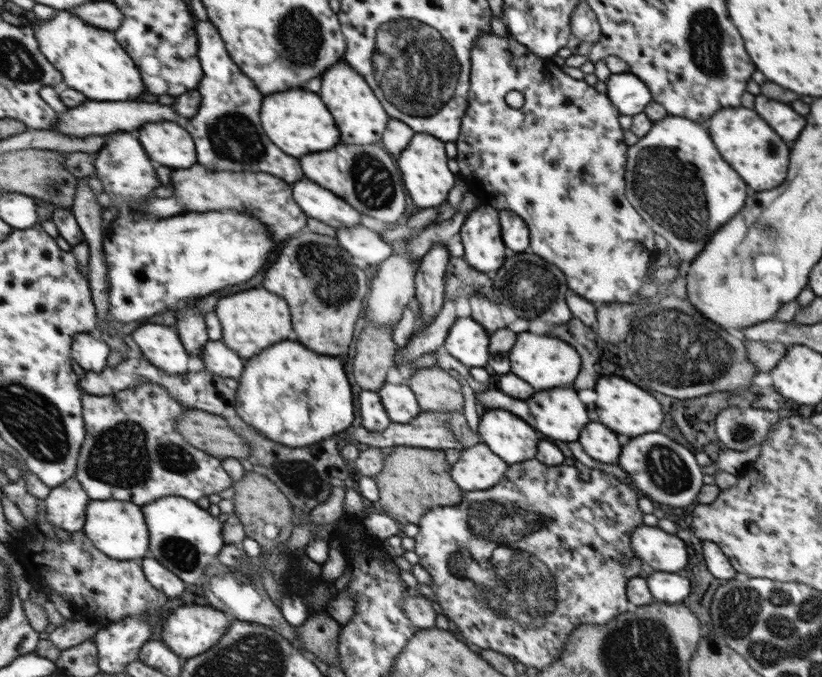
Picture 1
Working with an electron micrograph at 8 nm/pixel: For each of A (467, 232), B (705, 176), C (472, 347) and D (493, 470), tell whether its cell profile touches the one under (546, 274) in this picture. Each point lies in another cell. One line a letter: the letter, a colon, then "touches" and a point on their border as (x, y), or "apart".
A: touches (503, 262)
B: apart
C: apart
D: apart

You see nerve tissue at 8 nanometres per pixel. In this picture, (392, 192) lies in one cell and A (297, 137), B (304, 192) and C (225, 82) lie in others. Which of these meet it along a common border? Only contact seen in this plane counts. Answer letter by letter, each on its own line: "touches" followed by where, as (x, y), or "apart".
A: touches (320, 151)
B: touches (333, 193)
C: touches (300, 167)

